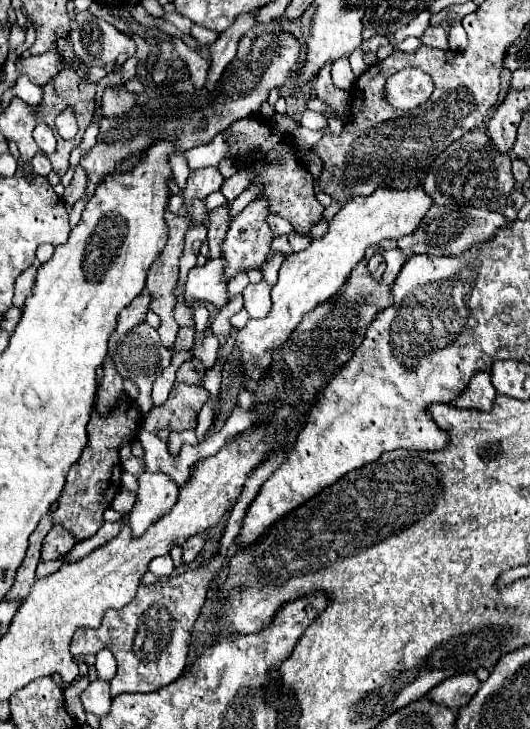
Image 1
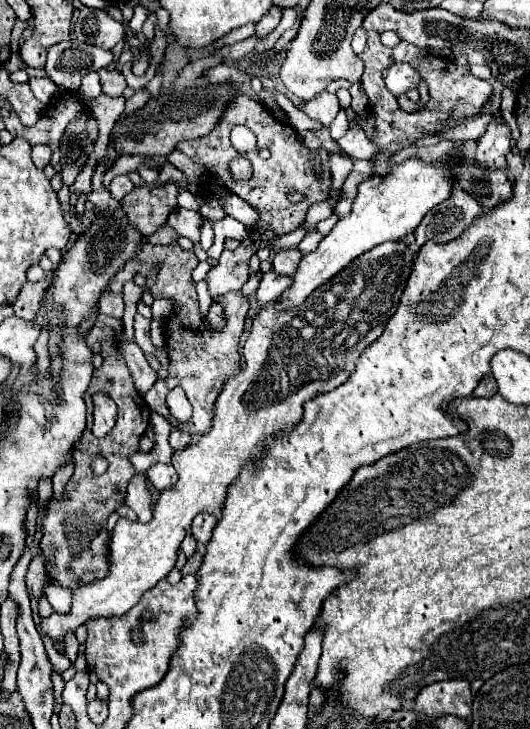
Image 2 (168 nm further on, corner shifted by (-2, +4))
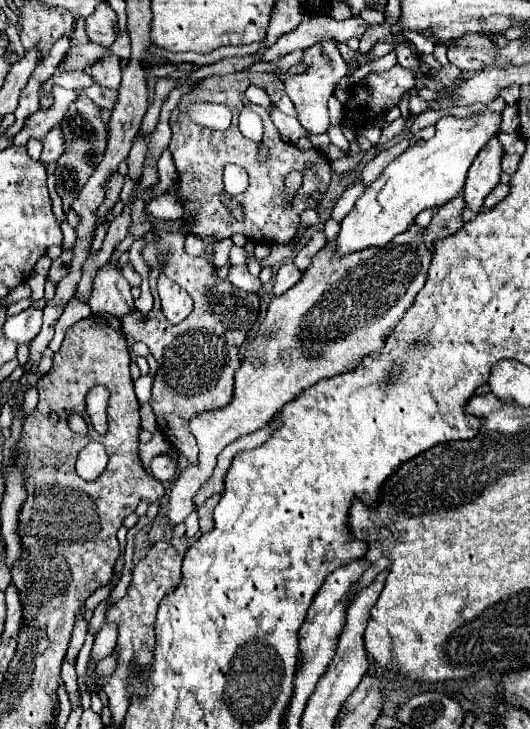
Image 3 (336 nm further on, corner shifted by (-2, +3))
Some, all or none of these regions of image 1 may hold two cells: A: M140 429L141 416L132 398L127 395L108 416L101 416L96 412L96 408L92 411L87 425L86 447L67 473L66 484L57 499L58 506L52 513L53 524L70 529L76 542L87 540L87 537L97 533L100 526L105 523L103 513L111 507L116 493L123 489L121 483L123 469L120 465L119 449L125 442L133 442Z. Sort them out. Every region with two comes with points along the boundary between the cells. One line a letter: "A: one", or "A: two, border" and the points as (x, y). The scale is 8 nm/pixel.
A: one

